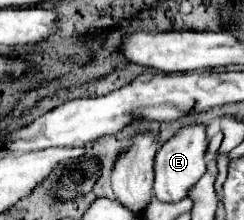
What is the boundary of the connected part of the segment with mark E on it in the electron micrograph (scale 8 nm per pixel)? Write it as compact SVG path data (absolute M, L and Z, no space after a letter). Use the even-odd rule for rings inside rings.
M188 124L162 144L154 158L154 196L162 202L178 202L186 198L186 190L206 174L208 136L204 124Z

